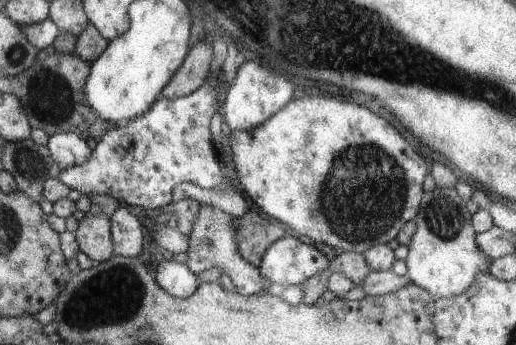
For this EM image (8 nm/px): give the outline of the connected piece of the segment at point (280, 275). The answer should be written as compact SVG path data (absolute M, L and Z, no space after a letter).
M287 236L276 240L270 248L265 252L259 271L264 280L268 280L270 284L283 284L287 286L301 285L311 276L316 276L320 272L329 272L332 260L328 260L328 256L324 256L324 252L320 252L320 248L316 248L312 244L304 243L296 236Z

